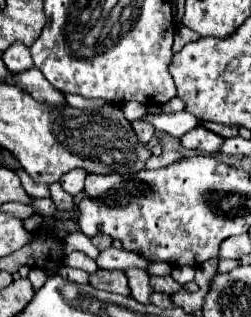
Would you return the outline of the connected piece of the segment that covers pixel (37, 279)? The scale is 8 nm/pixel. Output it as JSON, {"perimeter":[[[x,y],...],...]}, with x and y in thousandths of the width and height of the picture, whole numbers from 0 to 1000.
{"perimeter":[[[127,845],[116,858],[112,880],[127,890],[131,915],[143,921],[183,890],[187,868],[171,849]]]}

